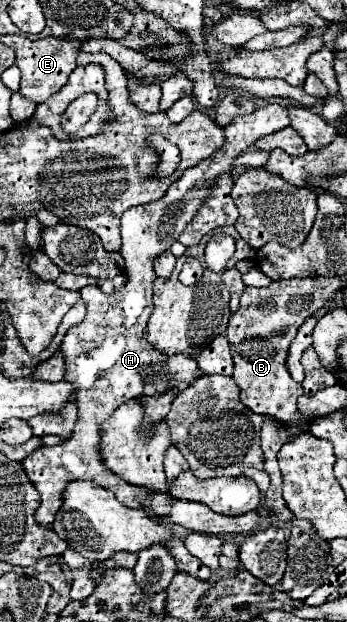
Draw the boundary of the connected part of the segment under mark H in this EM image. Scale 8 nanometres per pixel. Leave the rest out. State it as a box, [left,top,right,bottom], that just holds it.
[22,105,290,527]

